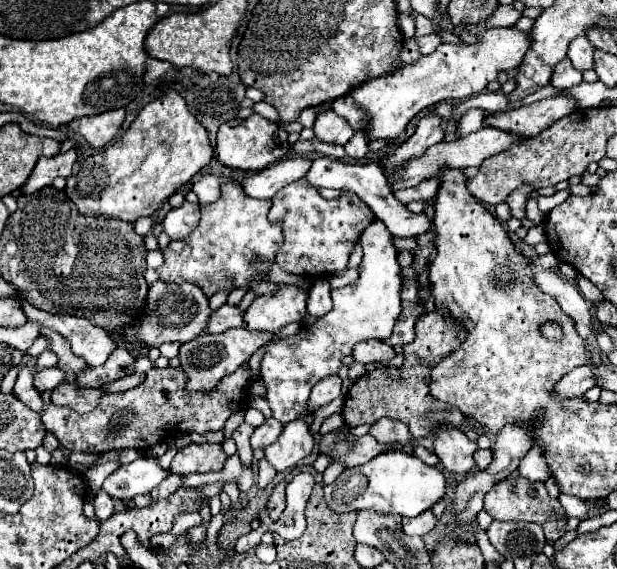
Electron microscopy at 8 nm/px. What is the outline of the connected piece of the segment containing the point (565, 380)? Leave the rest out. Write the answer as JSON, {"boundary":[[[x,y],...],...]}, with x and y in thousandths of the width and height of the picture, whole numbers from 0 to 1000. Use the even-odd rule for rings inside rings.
{"boundary":[[[953,638],[953,641],[934,645],[924,656],[917,656],[917,663],[911,663],[911,670],[904,670],[901,687],[911,698],[930,698],[930,694],[947,694],[963,677],[966,677],[963,652],[959,652],[959,641]]]}

